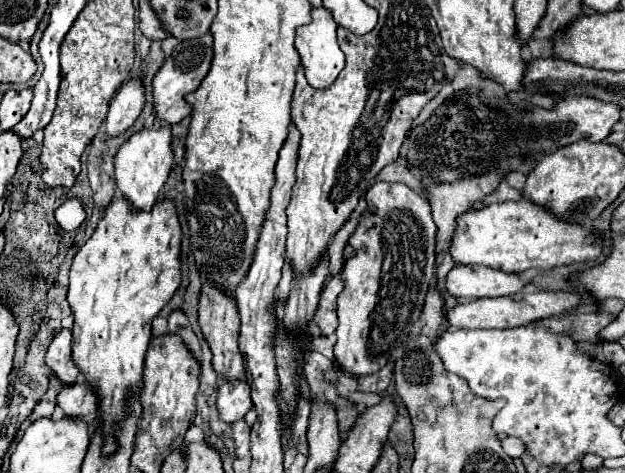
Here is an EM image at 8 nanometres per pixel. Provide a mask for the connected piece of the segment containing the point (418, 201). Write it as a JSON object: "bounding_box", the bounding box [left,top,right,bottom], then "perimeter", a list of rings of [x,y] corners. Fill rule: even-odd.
{"bounding_box":[333,182,435,378],"perimeter":[[[375,182],[365,198],[367,210],[361,214],[361,222],[349,238],[355,256],[345,262],[341,272],[345,288],[337,298],[339,326],[335,330],[337,342],[333,348],[335,366],[353,378],[375,374],[391,362],[393,352],[405,344],[413,324],[419,320],[429,282],[435,276],[435,222],[429,214],[429,202],[409,186],[391,182]]]}

